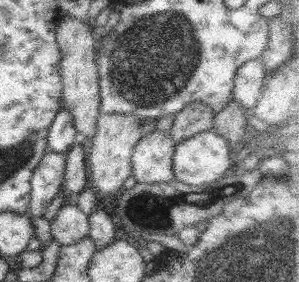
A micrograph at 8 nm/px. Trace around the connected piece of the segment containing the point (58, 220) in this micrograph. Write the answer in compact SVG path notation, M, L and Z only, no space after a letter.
M75 202L62 205L55 219L50 221L50 229L53 240L62 246L79 243L90 233L88 216Z

